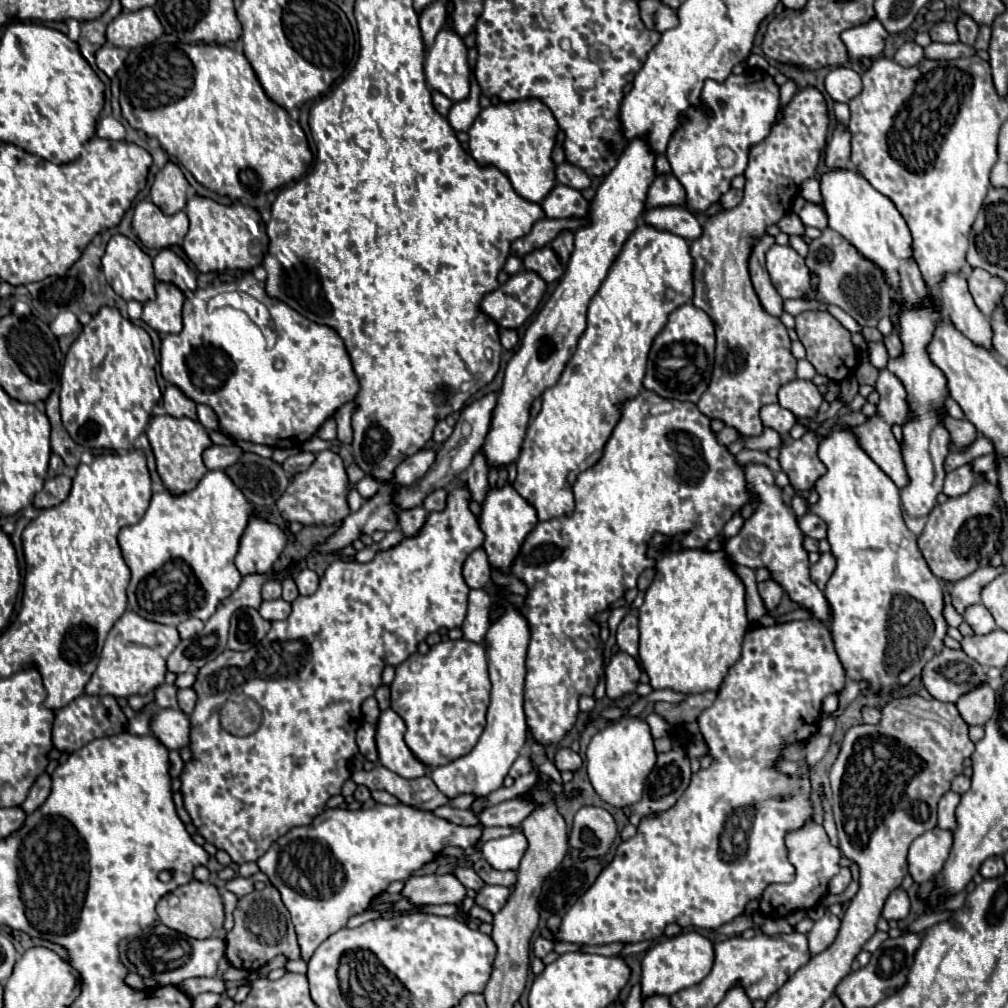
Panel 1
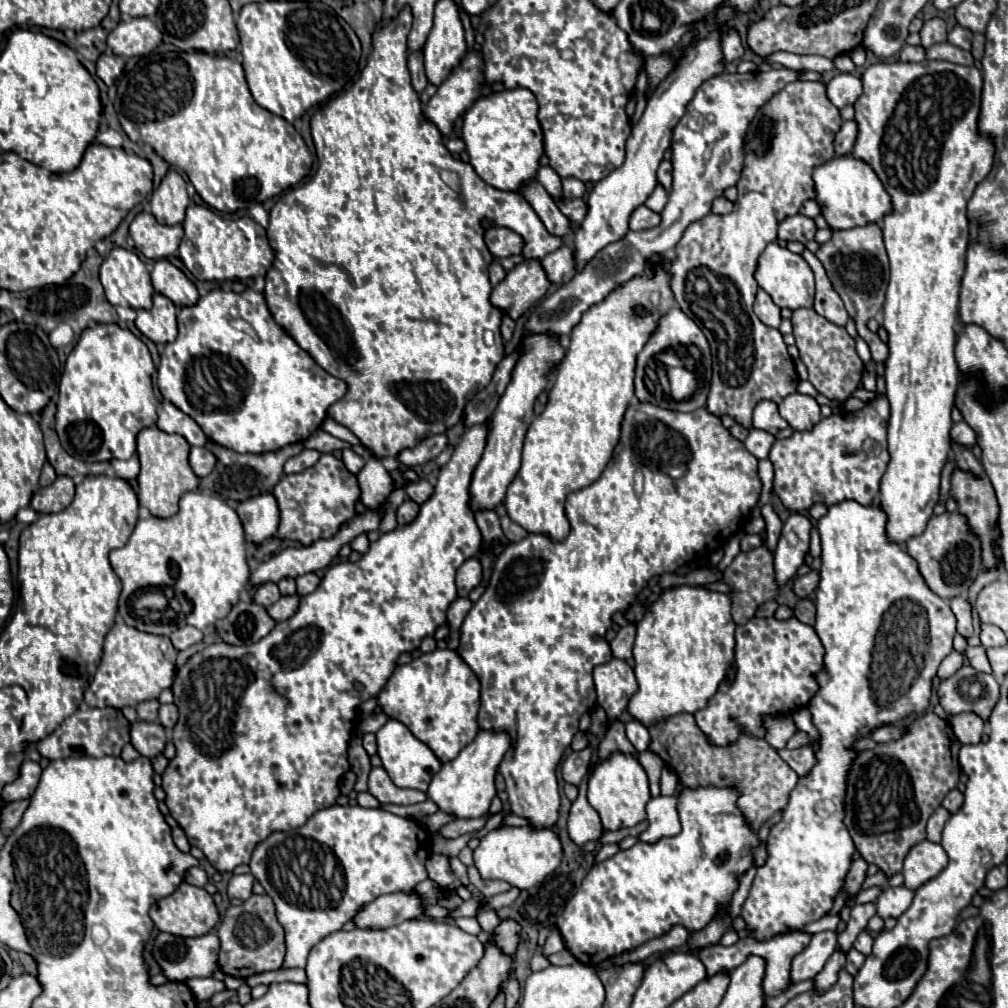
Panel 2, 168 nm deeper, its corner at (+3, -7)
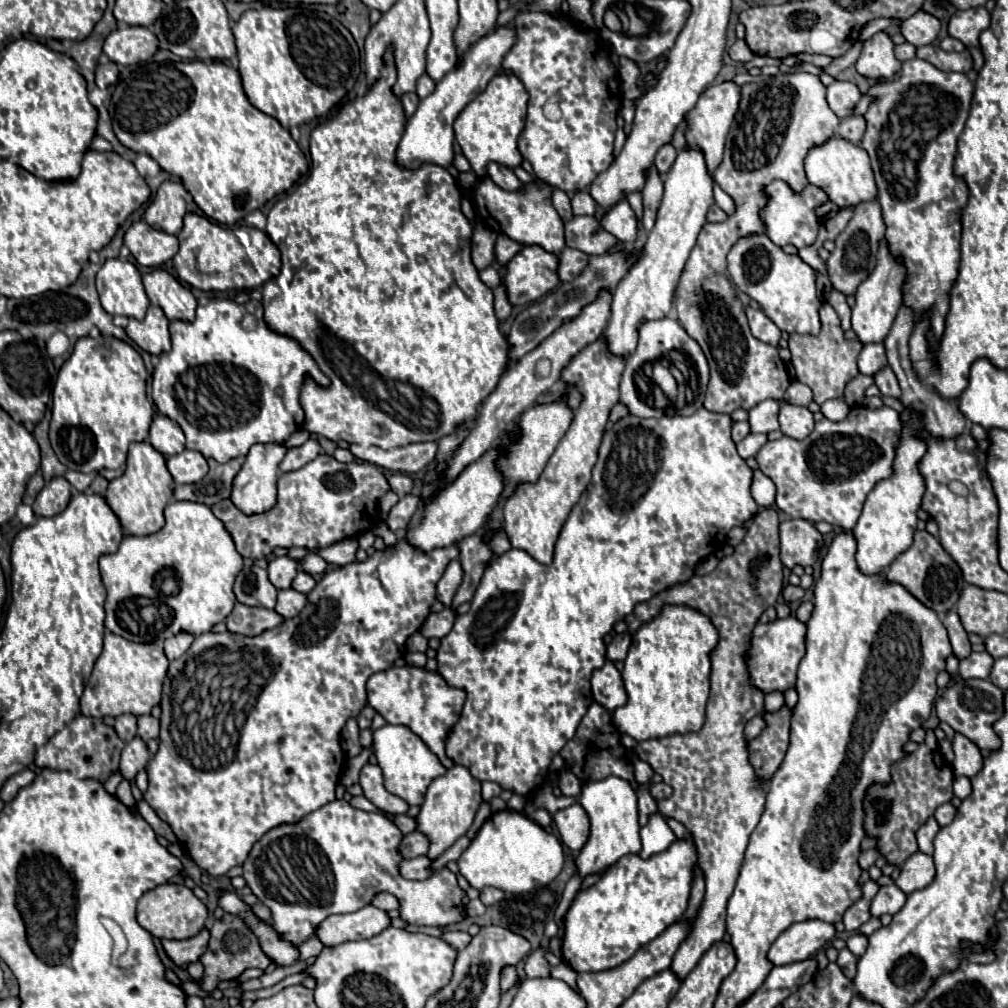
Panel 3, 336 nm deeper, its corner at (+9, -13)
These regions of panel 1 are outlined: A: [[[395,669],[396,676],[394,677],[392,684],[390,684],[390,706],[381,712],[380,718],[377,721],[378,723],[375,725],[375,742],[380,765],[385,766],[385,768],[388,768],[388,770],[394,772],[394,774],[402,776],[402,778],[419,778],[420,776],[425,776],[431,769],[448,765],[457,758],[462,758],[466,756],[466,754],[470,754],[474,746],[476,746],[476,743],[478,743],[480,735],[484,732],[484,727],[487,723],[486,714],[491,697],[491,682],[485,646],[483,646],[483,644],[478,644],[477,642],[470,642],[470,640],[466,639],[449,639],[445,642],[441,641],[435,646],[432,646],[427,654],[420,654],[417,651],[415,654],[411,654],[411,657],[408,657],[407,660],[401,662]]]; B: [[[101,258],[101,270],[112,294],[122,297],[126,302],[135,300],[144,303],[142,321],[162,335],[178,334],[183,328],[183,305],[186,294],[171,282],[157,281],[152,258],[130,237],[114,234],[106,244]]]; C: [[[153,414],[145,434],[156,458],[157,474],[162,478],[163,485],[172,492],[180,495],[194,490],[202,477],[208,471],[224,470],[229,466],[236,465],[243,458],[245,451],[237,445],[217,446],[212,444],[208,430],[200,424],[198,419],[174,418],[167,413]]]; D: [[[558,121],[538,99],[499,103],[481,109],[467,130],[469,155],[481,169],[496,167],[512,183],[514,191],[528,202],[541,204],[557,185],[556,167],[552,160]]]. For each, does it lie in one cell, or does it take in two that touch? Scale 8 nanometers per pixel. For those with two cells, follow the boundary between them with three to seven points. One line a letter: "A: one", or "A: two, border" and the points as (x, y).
A: two, border (389, 706), (405, 726), (403, 739), (407, 748), (429, 770)
B: two, border (157, 281), (154, 285), (155, 297), (144, 303)
C: two, border (213, 445), (202, 454), (203, 463), (209, 470)
D: one

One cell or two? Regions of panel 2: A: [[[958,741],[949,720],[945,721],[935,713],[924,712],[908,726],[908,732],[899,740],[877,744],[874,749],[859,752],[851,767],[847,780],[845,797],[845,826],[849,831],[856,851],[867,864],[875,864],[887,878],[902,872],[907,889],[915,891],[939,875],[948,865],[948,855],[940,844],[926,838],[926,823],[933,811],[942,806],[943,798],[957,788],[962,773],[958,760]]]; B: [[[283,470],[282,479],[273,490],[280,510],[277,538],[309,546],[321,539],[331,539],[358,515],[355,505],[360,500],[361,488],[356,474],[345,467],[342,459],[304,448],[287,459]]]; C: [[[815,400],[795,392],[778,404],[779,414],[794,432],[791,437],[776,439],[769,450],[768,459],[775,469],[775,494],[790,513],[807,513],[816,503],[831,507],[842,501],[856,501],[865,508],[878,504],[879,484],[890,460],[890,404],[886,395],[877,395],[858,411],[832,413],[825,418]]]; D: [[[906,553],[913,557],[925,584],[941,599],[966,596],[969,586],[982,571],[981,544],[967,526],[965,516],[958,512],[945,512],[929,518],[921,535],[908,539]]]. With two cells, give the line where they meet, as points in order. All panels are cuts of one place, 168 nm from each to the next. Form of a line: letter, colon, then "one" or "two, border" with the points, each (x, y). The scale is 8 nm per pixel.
A: two, border (925, 838), (917, 842), (908, 851), (902, 864), (902, 871)
B: two, border (321, 453), (317, 460), (307, 468), (298, 472), (284, 474)
C: two, border (821, 417), (810, 428), (794, 431)
D: one

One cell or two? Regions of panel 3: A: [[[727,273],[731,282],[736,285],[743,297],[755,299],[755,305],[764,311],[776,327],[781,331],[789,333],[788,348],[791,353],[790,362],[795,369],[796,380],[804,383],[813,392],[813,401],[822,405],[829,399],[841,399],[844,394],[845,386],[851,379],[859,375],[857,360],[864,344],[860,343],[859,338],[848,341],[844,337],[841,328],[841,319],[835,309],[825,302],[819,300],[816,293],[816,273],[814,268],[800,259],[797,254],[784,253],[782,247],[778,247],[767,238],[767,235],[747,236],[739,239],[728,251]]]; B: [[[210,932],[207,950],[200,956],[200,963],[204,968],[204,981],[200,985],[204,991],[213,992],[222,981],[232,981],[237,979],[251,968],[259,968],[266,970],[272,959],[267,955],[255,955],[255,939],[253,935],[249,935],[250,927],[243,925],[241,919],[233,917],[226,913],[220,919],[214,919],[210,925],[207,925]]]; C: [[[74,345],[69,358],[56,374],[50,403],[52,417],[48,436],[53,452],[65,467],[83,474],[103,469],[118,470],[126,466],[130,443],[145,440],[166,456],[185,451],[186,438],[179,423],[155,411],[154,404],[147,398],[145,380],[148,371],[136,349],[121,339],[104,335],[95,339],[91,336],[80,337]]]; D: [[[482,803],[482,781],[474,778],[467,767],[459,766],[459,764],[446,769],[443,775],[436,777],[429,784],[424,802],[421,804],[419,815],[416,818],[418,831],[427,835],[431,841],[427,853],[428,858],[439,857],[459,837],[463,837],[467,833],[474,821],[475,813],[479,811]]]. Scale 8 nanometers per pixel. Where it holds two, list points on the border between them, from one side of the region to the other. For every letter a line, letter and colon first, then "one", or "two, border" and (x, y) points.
A: two, border (822, 304), (818, 309), (820, 327), (816, 334), (790, 334)
B: one
C: two, border (155, 411), (151, 417), (147, 435), (148, 439)
D: one

